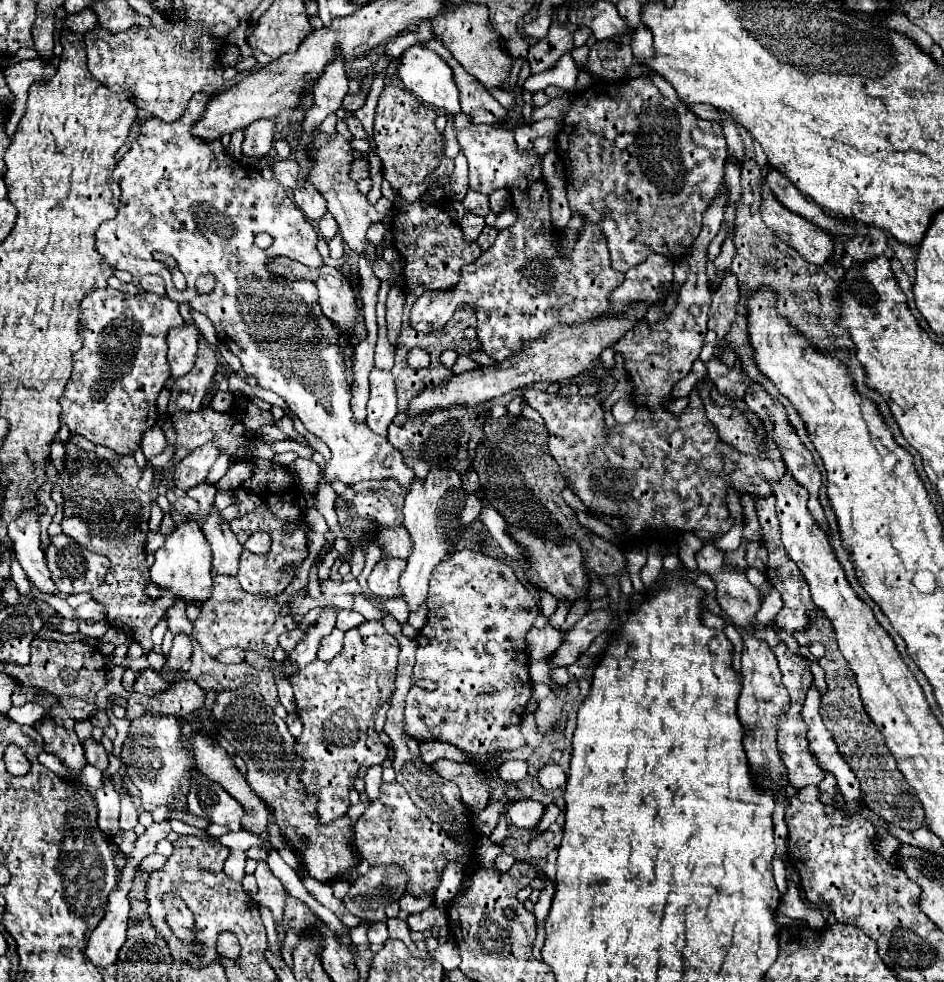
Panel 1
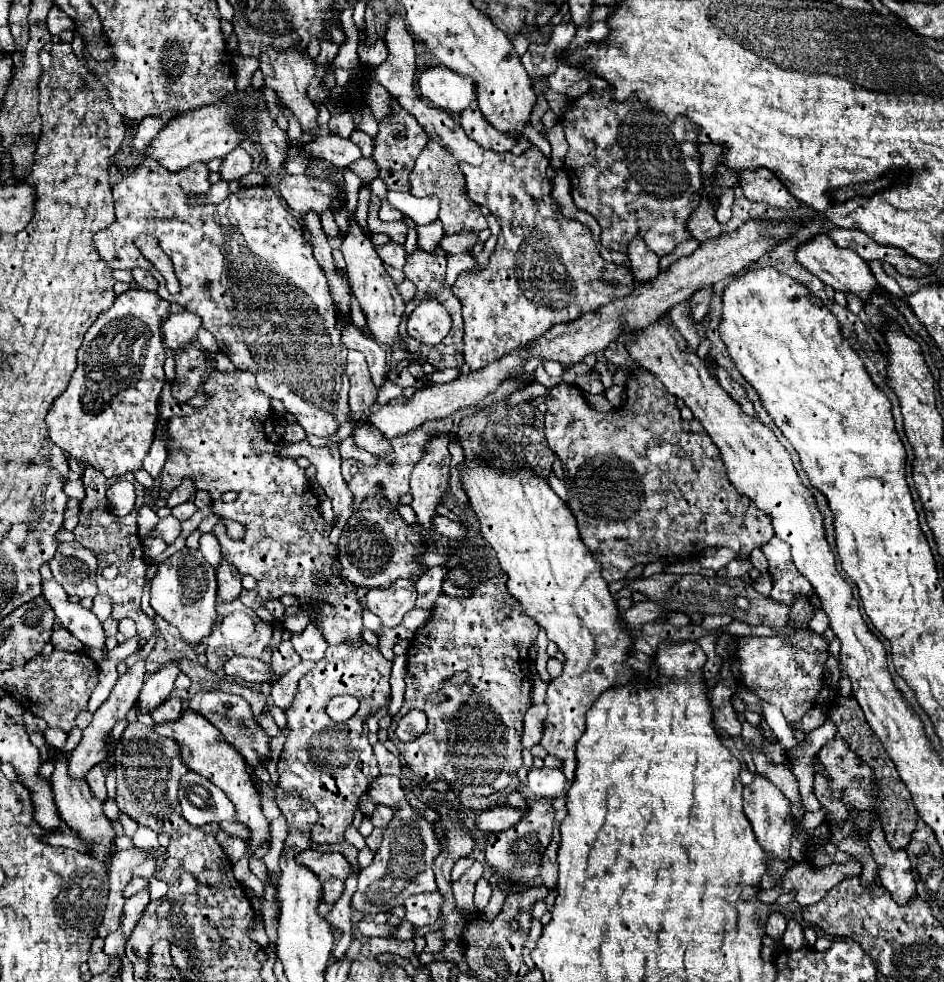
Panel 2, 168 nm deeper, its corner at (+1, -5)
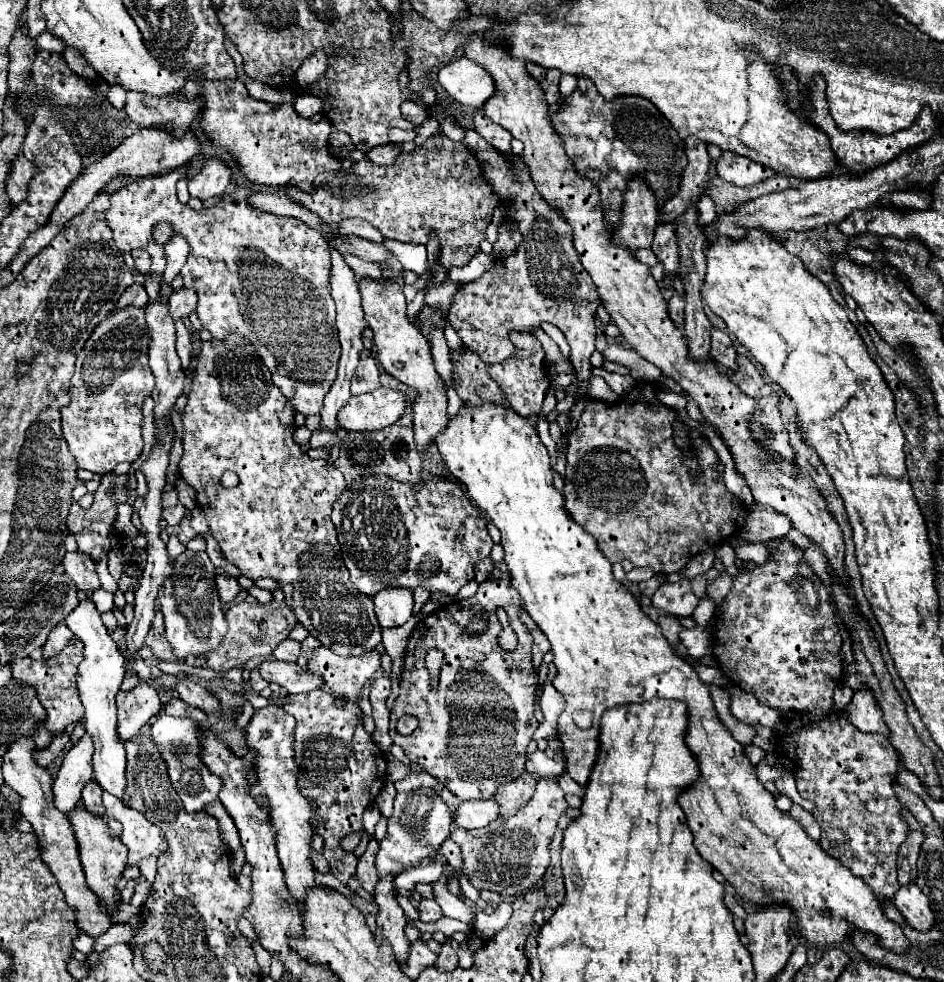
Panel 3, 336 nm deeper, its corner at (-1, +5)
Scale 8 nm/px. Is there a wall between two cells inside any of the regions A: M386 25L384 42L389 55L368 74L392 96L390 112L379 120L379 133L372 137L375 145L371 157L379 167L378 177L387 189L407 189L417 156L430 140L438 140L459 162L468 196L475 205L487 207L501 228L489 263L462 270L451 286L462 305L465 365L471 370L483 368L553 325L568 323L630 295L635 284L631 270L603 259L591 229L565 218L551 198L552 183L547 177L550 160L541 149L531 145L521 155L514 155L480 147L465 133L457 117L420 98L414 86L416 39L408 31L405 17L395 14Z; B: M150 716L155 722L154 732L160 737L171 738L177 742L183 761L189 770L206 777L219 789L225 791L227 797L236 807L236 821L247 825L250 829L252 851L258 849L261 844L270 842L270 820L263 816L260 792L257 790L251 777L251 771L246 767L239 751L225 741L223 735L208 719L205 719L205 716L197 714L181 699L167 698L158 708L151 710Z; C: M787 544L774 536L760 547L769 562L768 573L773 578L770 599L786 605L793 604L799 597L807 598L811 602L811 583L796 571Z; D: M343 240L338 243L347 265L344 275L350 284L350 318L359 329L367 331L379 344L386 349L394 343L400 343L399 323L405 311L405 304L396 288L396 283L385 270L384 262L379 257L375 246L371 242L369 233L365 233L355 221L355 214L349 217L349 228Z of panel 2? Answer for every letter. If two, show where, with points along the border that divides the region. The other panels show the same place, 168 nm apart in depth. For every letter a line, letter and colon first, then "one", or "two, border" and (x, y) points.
A: two, border (392, 98), (422, 126), (430, 139)
B: two, border (186, 704), (176, 719), (155, 724)
C: one
D: two, border (351, 289), (362, 310), (367, 325)

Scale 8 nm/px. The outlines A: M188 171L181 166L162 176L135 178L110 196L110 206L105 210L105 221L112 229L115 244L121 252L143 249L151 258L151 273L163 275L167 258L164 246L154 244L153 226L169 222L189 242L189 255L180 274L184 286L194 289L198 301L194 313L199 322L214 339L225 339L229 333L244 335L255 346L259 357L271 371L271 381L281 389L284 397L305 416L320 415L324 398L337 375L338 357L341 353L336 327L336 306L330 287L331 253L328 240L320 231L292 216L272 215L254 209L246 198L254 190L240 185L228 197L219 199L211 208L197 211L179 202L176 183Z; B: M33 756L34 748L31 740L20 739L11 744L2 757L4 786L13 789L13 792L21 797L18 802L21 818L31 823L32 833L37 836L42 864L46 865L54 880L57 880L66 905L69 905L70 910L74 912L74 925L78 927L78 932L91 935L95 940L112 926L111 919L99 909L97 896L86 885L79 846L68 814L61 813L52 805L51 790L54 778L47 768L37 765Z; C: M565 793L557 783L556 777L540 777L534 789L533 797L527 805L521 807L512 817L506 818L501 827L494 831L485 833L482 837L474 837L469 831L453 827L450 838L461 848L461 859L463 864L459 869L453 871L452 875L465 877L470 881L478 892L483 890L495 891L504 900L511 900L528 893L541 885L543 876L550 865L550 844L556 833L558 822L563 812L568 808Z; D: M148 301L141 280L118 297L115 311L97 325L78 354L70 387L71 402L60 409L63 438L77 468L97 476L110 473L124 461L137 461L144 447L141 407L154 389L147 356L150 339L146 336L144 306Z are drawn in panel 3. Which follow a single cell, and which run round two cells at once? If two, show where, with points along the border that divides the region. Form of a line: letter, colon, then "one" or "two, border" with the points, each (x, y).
A: one
B: one
C: one
D: two, border (143, 306), (130, 306), (115, 311)

